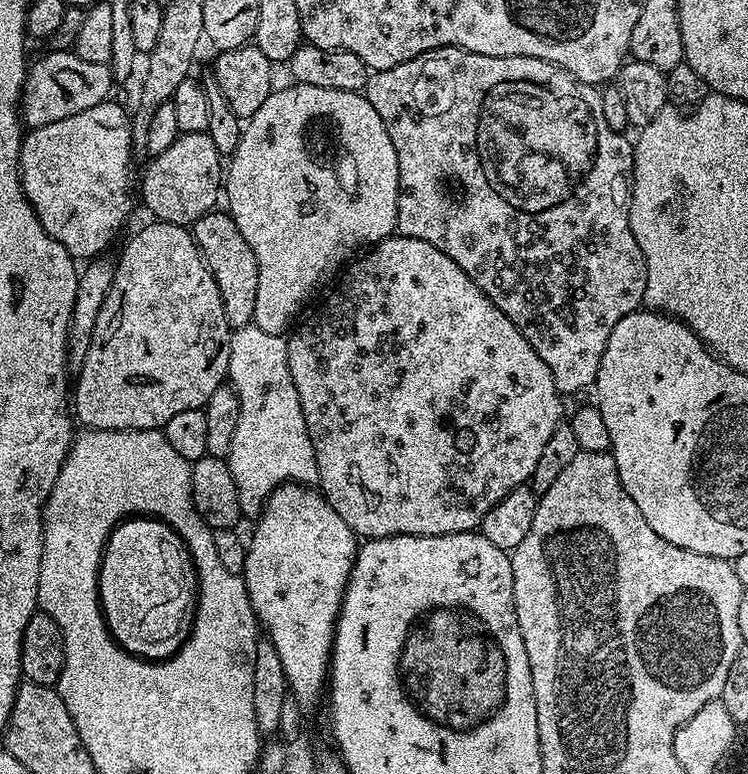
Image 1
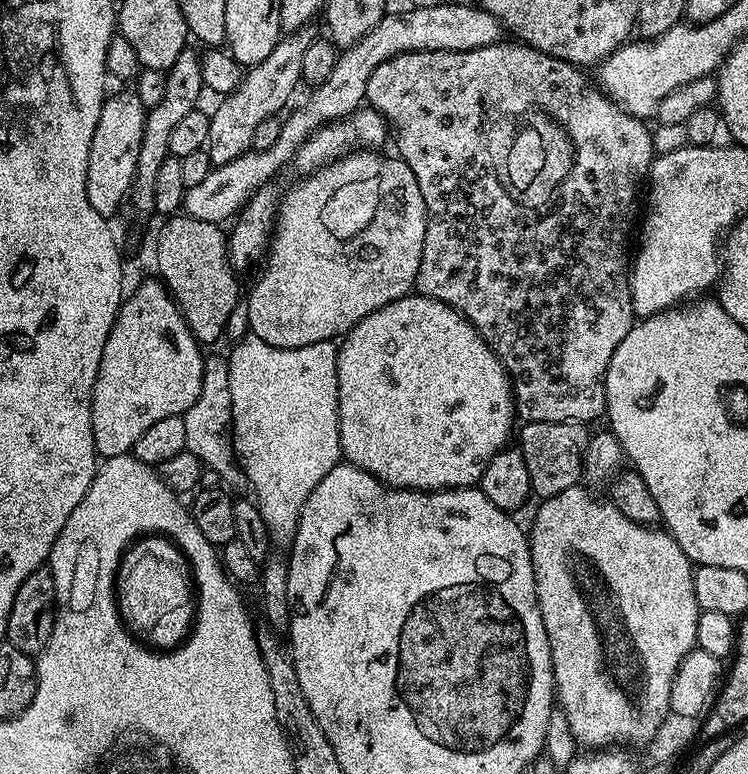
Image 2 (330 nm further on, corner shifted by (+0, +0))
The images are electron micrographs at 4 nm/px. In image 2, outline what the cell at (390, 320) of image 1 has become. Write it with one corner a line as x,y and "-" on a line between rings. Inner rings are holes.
409,294
359,320
343,337
342,343
339,345
336,357
338,358
338,422
343,459
363,472
369,472
389,488
438,492
445,488
470,488
479,485
486,466
499,452
503,452
509,443
508,435
512,432
512,420
515,421
517,415
508,371
504,369
494,350
490,350
488,343
480,337
476,327
448,304
438,302
429,296

